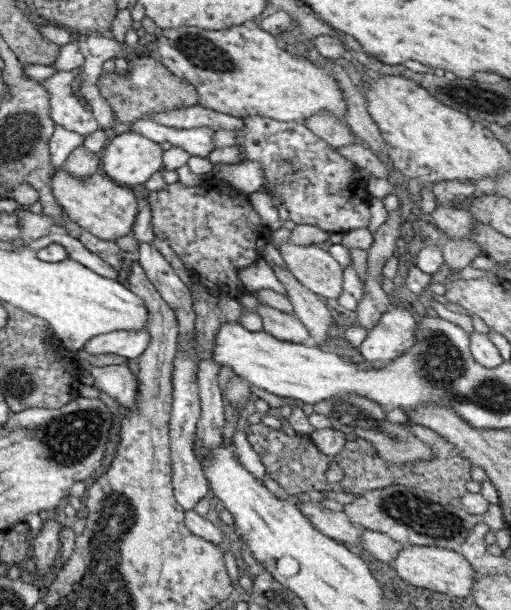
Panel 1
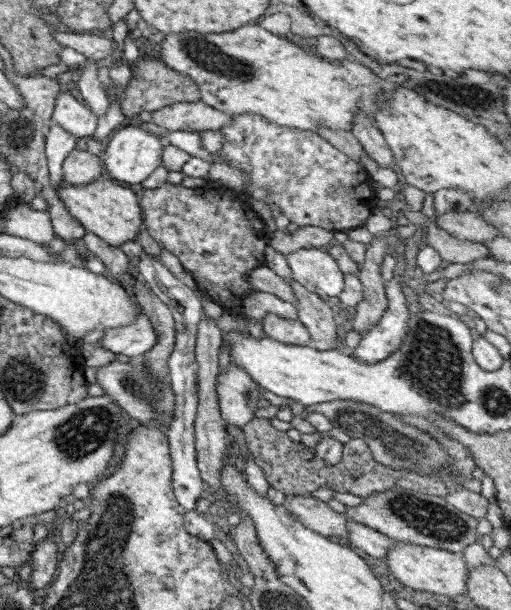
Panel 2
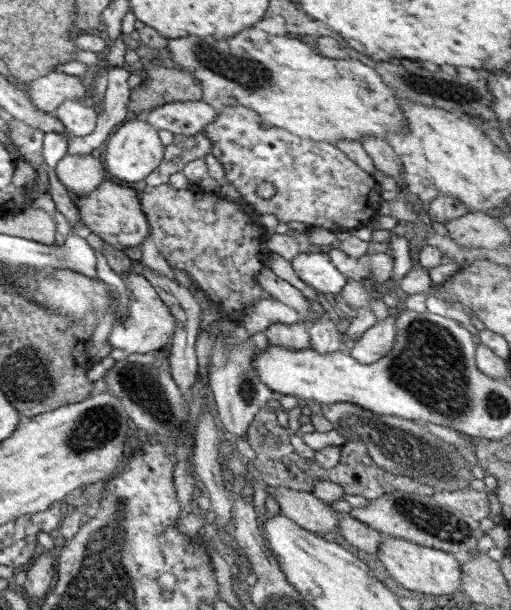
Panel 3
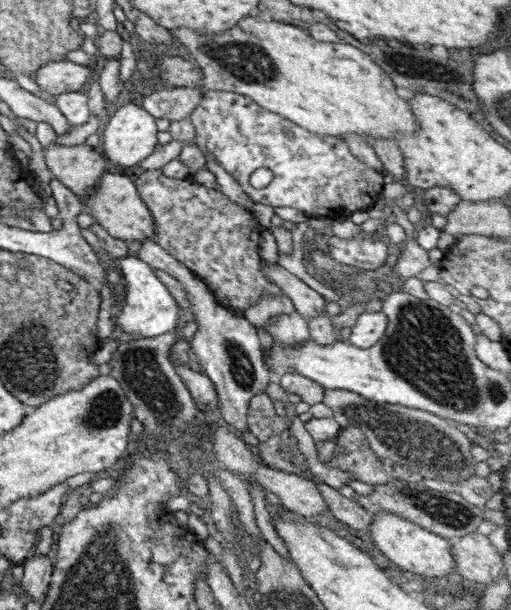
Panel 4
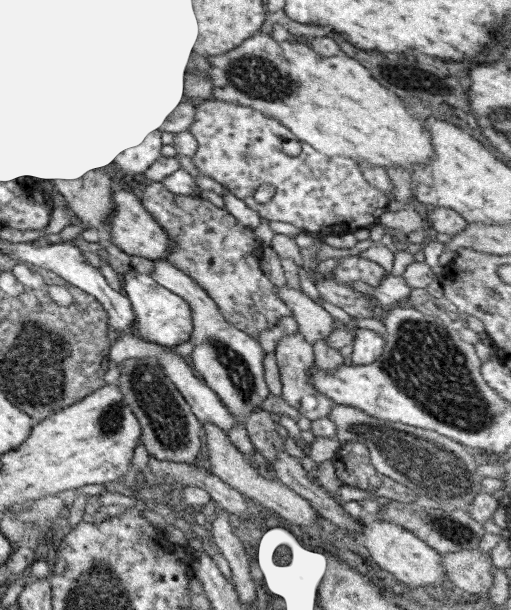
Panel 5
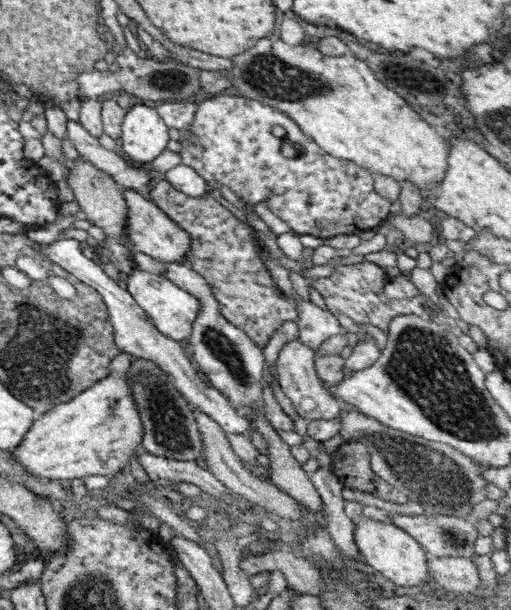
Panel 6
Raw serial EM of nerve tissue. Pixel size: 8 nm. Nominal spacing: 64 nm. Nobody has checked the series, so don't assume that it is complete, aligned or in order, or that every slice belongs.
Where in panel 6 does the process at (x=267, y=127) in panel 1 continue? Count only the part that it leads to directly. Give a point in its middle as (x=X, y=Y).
(x=317, y=195)

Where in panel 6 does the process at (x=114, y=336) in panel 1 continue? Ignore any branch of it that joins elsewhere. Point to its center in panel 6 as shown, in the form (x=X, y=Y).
(x=173, y=311)

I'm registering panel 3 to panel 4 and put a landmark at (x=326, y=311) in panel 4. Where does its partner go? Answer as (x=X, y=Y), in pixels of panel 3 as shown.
(x=329, y=326)

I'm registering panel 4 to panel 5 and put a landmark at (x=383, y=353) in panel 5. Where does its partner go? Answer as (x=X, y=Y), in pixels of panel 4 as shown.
(x=380, y=338)

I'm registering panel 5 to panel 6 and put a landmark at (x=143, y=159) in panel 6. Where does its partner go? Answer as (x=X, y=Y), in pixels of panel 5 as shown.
(x=136, y=164)

